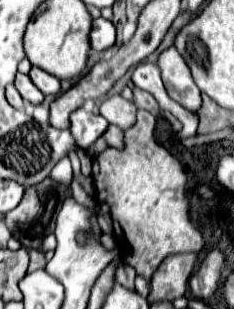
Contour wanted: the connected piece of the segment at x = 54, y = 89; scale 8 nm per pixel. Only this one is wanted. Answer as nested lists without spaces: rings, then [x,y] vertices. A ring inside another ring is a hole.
[[[31,67],[29,77],[35,83],[35,87],[39,87],[39,91],[43,95],[59,95],[61,85],[59,85],[59,79],[57,77],[53,77],[49,73],[43,73],[39,67]]]

